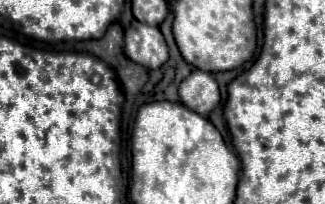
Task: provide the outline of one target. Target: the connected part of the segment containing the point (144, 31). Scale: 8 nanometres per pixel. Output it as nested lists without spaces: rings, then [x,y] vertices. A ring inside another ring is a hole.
[[[132,21],[124,31],[124,51],[146,69],[158,69],[168,59],[168,45],[158,27]]]

